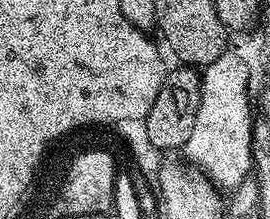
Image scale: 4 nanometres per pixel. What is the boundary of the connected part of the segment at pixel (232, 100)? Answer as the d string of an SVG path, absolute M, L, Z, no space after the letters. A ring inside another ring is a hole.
M234 52L219 56L219 60L211 60L211 64L200 71L201 99L199 112L195 115L195 129L191 131L191 140L183 147L186 159L202 174L209 177L214 186L225 192L232 192L245 178L250 177L253 164L253 106L249 103L249 66Z

